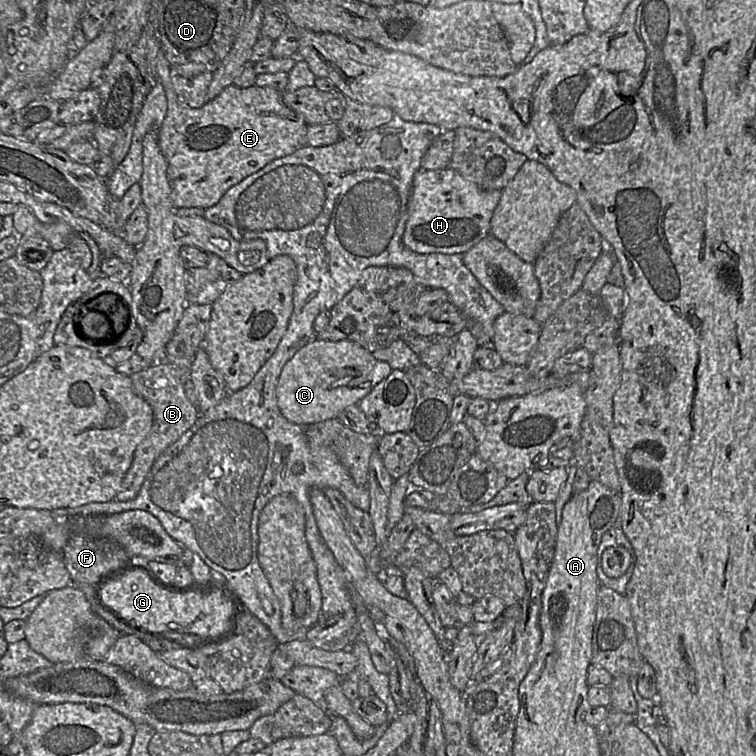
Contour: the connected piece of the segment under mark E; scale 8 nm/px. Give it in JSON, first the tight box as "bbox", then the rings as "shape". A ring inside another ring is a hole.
{"bbox":[156,49,307,209],"shape":[[[162,49],[156,58],[156,73],[167,97],[167,113],[157,130],[160,151],[167,162],[174,208],[207,209],[219,202],[232,186],[256,173],[268,163],[288,156],[307,145],[307,127],[303,118],[283,102],[283,93],[271,87],[239,88],[230,85],[200,108],[181,103],[172,84],[171,64]]]}

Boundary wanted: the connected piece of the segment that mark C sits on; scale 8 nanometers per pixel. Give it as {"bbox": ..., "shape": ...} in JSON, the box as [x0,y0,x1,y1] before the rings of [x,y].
{"bbox":[276,338,392,426],"shape":[[[314,338],[313,341],[309,342],[301,349],[299,349],[295,355],[285,364],[278,379],[276,387],[276,398],[278,407],[282,415],[290,422],[297,425],[307,426],[318,422],[323,422],[331,418],[336,418],[343,410],[349,406],[358,406],[359,402],[366,397],[371,390],[383,379],[385,379],[392,372],[390,365],[384,361],[377,360],[374,358],[371,352],[367,351],[359,344],[350,340],[340,341],[325,341]]]}

